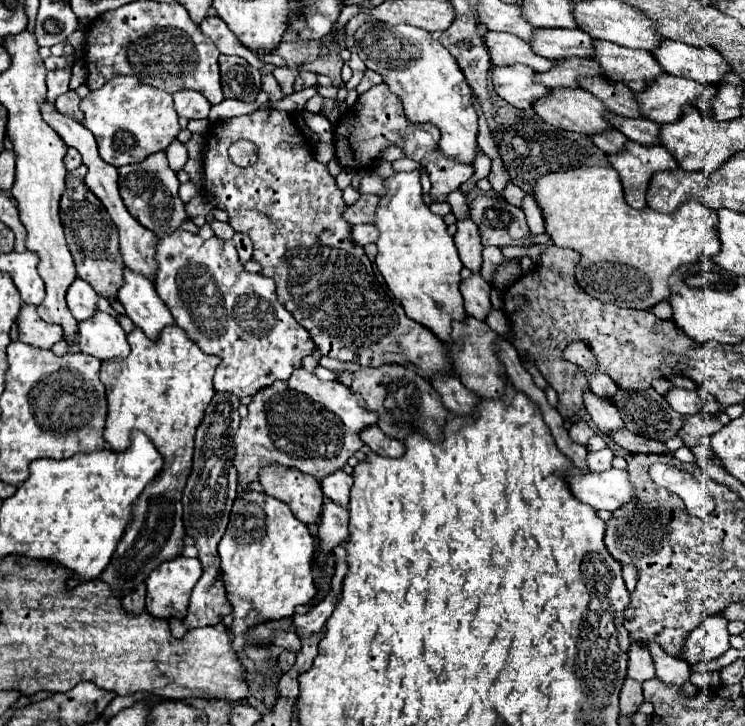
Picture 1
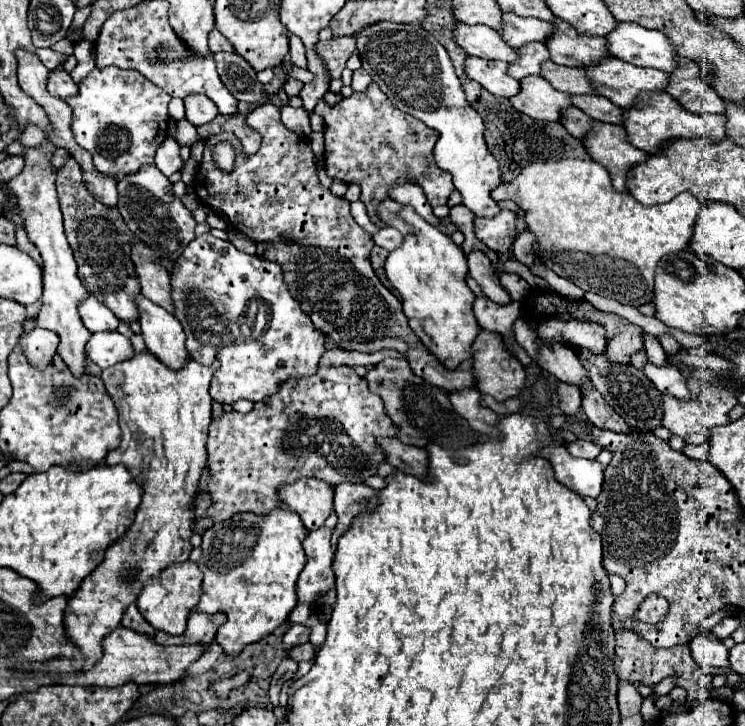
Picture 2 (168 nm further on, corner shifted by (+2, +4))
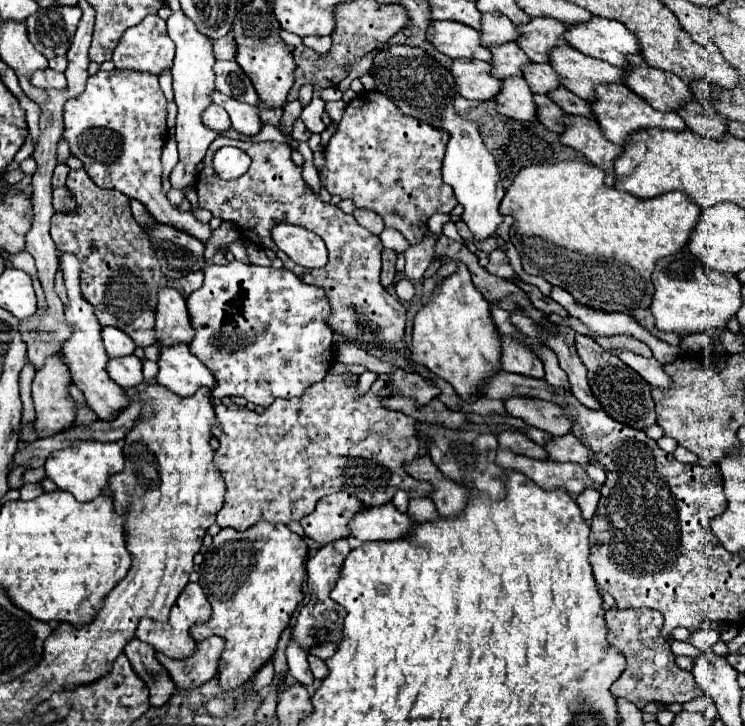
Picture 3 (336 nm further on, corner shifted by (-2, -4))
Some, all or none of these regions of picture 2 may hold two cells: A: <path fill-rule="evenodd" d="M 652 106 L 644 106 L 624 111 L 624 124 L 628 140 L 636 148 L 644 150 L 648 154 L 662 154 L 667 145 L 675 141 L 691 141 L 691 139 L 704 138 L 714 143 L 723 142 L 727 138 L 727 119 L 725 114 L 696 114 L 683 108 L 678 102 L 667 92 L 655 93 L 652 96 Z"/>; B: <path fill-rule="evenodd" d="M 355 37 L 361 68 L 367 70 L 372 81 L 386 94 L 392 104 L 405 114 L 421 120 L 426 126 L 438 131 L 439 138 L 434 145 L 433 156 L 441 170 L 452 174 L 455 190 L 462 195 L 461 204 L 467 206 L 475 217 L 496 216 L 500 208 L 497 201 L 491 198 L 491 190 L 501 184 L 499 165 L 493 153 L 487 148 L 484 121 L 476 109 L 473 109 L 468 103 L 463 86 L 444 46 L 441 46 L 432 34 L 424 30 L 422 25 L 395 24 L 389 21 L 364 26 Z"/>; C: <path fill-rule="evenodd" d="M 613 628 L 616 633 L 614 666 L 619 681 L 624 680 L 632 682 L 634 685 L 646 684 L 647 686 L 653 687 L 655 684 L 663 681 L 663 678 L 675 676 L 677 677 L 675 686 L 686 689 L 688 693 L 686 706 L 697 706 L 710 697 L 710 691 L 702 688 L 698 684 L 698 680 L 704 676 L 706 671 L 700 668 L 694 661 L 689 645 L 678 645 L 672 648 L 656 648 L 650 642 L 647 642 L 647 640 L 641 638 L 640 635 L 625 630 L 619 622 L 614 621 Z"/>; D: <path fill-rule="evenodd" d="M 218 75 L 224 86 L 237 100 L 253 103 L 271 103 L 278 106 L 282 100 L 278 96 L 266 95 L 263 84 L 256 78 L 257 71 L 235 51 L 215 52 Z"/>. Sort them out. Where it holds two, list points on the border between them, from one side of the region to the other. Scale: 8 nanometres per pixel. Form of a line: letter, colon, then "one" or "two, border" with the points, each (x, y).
A: one
B: one
C: one
D: one

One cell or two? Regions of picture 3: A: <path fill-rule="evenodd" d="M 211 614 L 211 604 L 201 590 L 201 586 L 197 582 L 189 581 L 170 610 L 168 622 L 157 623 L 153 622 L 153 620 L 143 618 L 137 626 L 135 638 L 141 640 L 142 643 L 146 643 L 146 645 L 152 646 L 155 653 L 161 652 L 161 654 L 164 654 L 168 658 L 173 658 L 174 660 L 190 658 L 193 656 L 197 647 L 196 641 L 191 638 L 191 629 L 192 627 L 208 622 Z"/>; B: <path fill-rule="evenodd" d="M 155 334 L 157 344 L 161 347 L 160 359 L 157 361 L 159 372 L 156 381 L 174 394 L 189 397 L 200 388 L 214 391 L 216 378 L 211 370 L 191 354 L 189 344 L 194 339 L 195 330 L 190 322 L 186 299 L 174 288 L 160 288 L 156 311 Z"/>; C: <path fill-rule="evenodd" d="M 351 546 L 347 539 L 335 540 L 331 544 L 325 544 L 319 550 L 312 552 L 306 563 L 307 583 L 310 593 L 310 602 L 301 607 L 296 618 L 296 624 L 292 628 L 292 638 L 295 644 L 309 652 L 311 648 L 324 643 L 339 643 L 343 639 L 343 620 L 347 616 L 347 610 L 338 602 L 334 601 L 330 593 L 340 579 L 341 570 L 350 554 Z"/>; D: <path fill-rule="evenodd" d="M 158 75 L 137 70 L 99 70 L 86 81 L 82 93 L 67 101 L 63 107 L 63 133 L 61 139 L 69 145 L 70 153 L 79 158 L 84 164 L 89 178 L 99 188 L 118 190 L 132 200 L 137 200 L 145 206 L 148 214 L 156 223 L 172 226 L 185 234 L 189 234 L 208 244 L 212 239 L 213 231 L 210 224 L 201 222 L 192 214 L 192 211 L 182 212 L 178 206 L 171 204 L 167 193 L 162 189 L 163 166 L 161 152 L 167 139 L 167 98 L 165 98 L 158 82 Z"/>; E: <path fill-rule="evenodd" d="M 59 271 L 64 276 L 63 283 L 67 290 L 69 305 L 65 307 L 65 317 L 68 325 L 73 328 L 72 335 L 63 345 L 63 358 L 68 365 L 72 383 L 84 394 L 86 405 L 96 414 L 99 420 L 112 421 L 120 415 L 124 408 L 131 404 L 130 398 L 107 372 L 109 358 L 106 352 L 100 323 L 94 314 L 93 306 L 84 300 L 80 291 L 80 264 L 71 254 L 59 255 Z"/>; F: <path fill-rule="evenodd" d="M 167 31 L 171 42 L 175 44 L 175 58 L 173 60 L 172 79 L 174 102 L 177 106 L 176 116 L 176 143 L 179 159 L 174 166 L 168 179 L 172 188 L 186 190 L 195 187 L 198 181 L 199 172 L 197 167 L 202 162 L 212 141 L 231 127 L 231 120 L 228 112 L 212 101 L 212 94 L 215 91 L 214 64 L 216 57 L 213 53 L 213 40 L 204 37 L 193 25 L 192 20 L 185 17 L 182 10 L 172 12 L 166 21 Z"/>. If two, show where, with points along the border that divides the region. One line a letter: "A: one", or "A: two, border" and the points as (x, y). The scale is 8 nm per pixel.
A: one
B: two, border (157, 341), (159, 340), (167, 346), (183, 342), (188, 345)
C: one
D: one
E: one
F: two, border (212, 102), (201, 113), (201, 121), (218, 132)

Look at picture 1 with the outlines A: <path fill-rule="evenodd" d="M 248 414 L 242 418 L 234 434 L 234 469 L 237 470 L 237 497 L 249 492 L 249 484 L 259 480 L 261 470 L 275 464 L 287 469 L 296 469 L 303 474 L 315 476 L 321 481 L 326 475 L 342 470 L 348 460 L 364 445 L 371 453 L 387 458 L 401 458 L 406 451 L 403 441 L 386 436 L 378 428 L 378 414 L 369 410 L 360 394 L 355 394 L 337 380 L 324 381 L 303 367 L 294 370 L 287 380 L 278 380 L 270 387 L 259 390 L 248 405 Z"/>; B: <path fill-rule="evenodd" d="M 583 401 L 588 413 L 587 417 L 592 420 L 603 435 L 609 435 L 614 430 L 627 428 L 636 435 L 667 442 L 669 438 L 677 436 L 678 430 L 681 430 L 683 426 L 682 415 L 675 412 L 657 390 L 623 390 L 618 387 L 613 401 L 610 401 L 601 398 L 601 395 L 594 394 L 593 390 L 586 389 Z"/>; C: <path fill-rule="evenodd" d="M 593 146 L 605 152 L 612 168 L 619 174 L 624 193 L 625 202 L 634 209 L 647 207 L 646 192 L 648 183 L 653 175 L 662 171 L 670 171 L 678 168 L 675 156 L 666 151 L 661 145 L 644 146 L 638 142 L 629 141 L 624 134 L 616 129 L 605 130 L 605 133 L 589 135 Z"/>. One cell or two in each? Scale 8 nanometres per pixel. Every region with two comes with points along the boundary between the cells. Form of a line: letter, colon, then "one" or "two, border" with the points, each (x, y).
A: two, border (376, 425), (372, 424), (360, 433), (359, 437), (365, 444)
B: two, border (613, 401), (612, 403), (616, 407), (625, 427)
C: two, border (627, 139), (622, 149), (606, 154)

